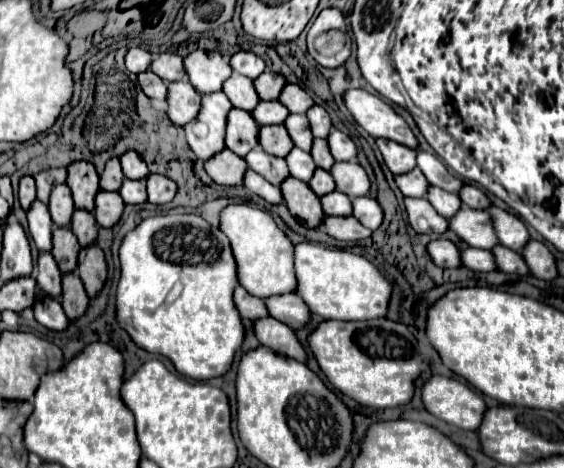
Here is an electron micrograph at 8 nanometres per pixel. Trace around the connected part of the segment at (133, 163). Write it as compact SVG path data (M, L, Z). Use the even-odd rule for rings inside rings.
M127 151L121 157L121 165L127 179L147 179L149 175L149 167L145 167L145 161L135 151Z

